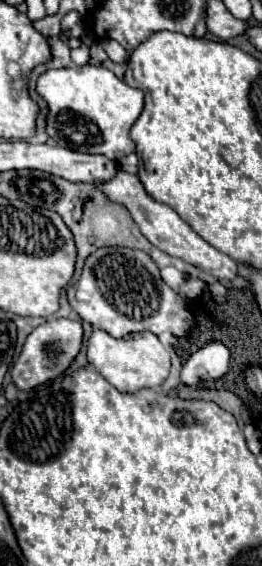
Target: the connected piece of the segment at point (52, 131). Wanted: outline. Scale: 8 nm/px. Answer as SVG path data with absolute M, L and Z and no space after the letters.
M88 63L82 67L50 69L38 77L36 91L50 107L46 131L58 145L80 153L106 155L114 161L134 153L136 145L130 139L130 127L144 109L144 93L126 85L106 67Z

